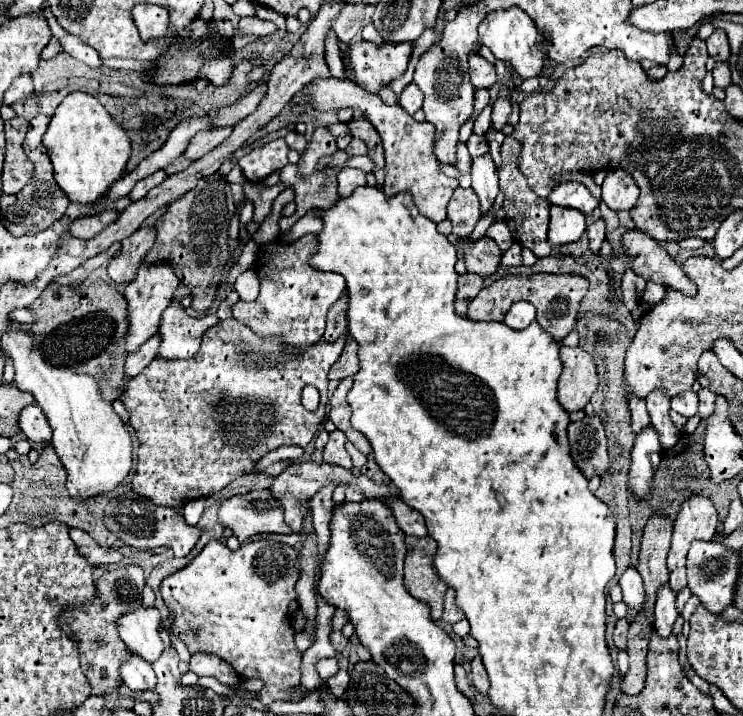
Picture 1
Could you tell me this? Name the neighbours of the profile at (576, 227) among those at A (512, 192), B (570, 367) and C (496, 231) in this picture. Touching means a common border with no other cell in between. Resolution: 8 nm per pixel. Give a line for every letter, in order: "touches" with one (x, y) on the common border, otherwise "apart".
A: touches (548, 227)
B: apart
C: apart

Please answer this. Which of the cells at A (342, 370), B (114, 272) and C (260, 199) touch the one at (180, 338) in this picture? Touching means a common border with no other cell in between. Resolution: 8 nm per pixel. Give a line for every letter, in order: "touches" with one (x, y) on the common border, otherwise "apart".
A: apart
B: apart
C: apart

